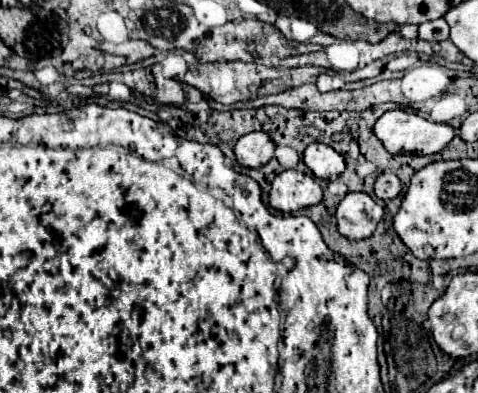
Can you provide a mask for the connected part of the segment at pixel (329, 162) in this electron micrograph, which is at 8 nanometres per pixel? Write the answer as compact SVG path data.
M310 143L304 151L304 163L318 179L336 179L346 167L342 155L324 143Z

